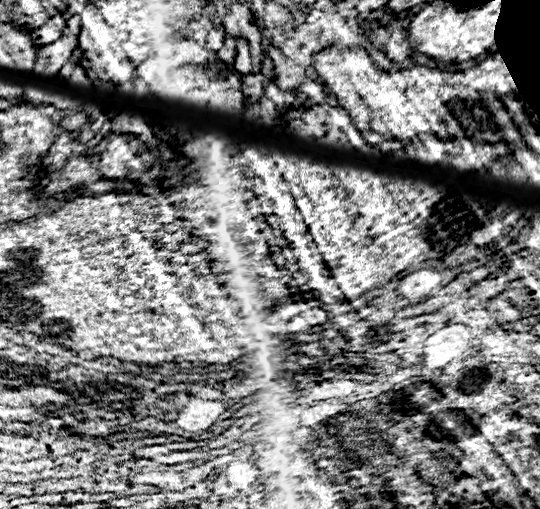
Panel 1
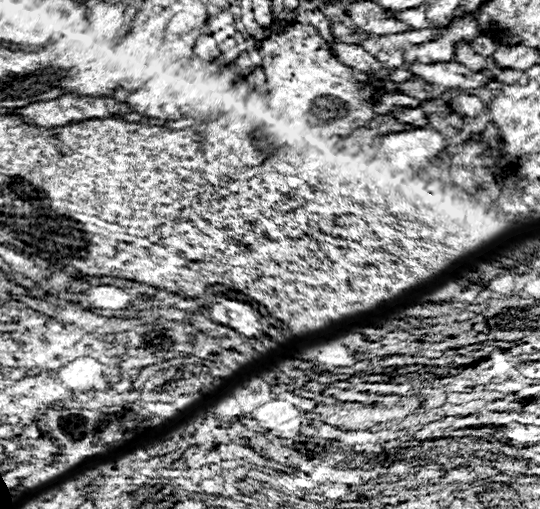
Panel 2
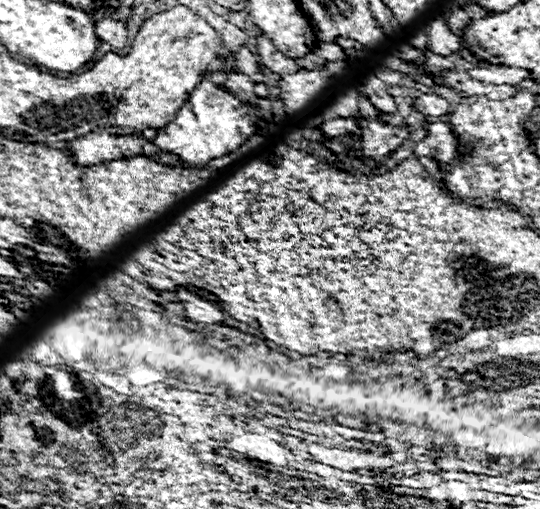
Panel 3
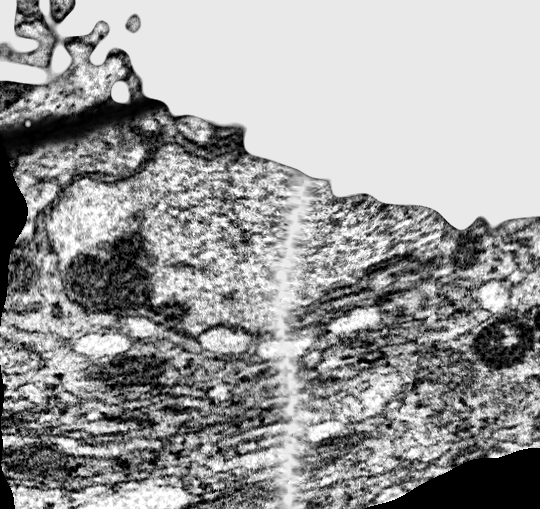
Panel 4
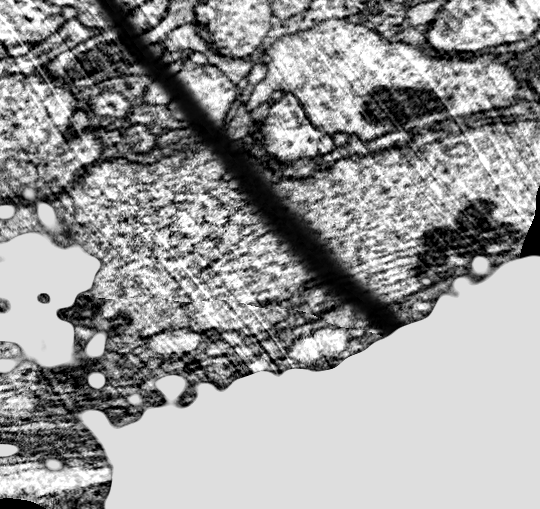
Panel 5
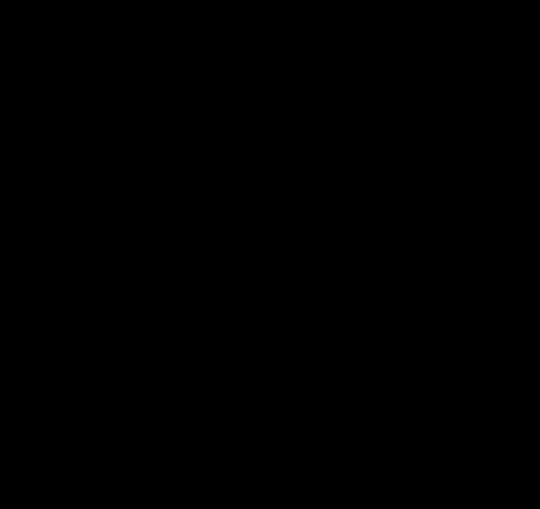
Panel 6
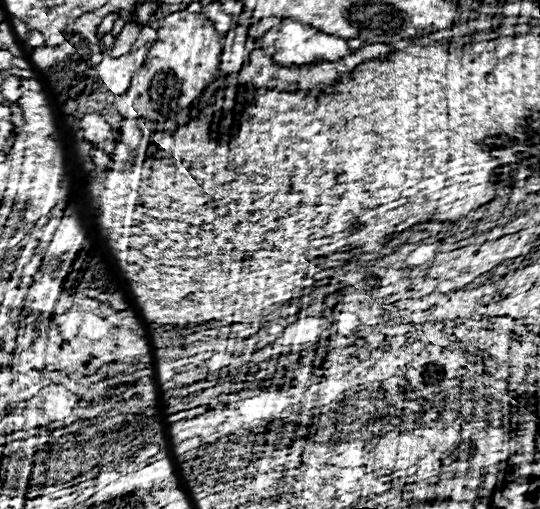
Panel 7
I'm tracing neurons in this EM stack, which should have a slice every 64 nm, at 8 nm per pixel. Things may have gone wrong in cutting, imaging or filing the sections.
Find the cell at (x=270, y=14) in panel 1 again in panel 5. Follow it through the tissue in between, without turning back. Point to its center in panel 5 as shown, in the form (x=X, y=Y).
(x=291, y=5)

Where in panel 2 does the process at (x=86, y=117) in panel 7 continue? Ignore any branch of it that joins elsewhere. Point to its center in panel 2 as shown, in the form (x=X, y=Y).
(x=466, y=106)

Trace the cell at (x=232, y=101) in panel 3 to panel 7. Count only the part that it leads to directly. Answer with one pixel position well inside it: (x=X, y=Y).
(x=296, y=45)

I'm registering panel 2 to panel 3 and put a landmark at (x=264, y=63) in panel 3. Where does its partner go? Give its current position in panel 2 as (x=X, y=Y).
(x=246, y=33)

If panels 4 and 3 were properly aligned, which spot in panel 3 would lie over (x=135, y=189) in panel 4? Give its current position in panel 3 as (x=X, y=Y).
(x=448, y=213)

